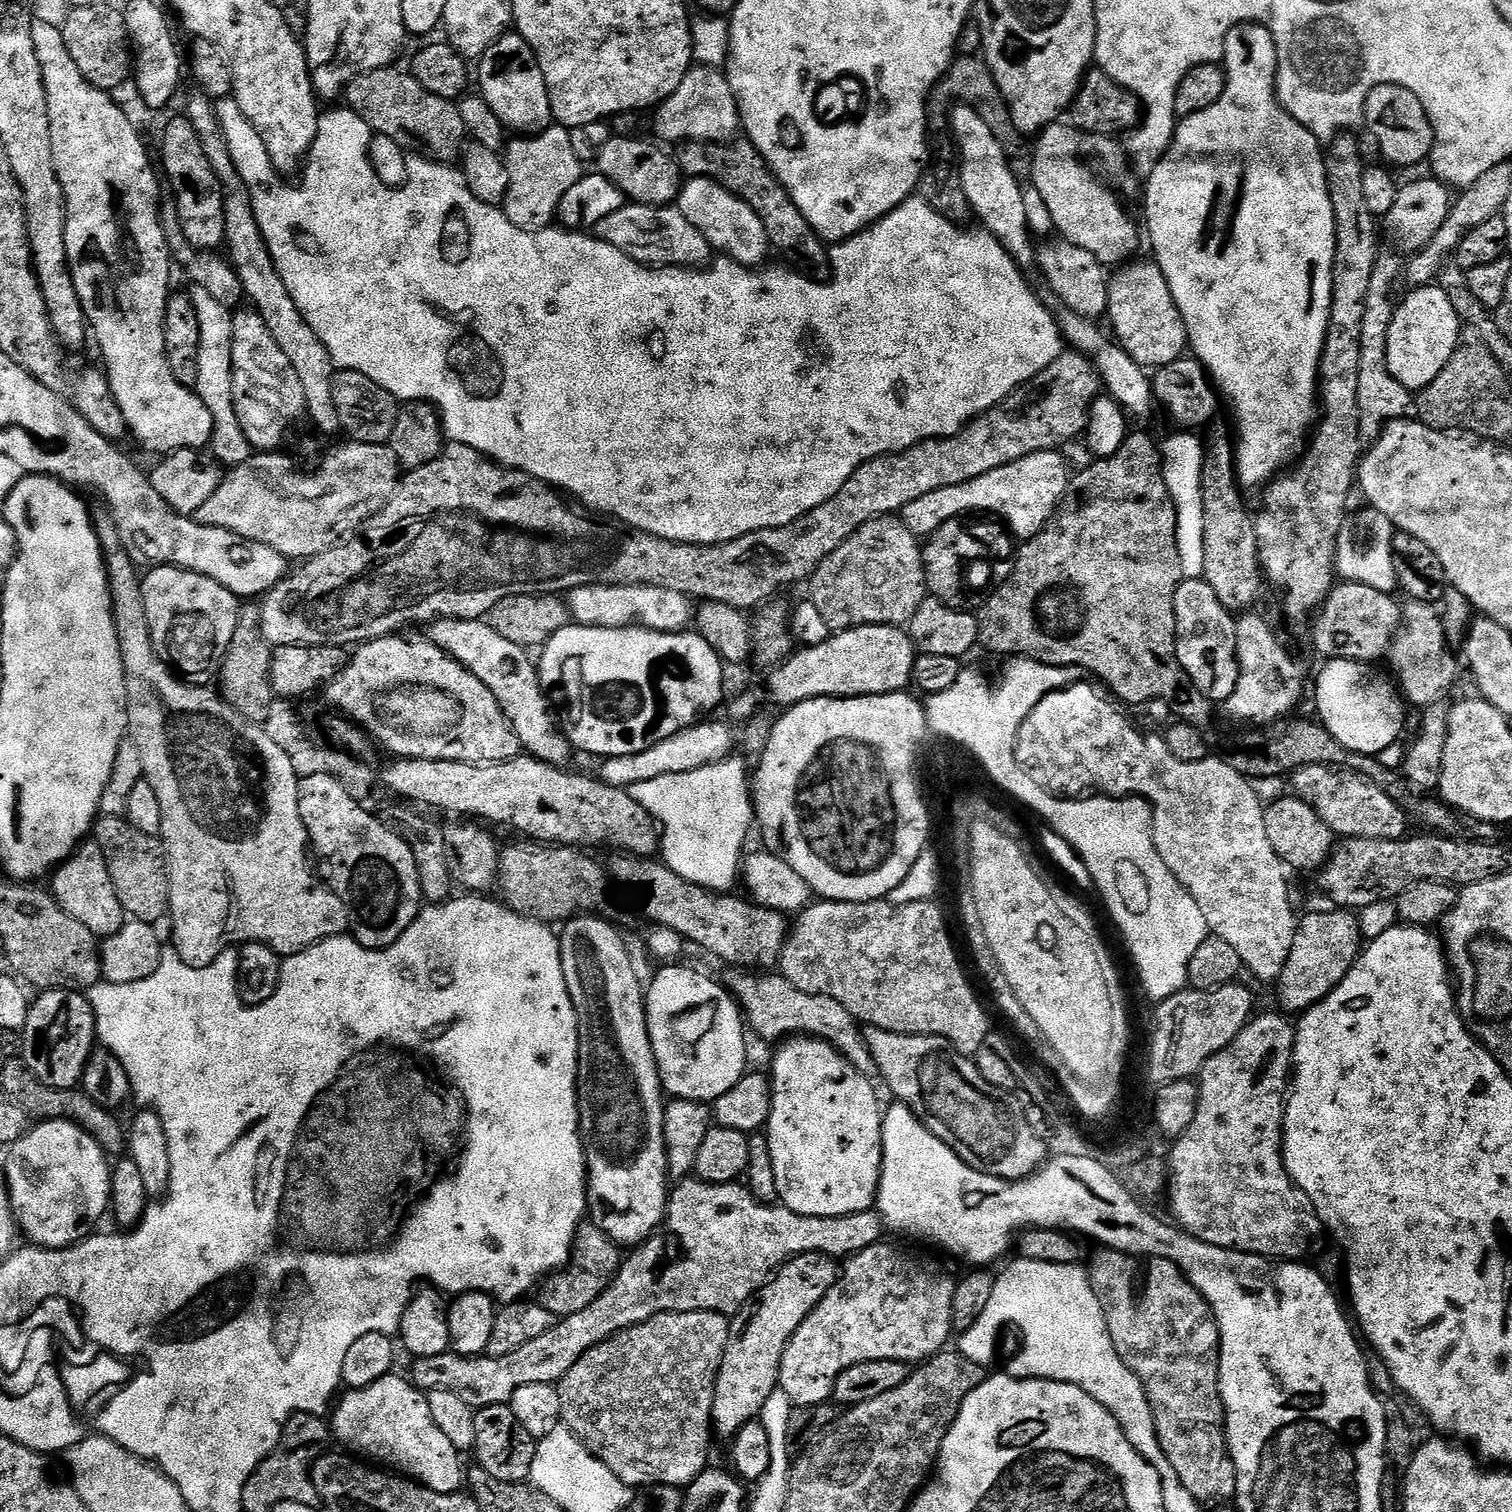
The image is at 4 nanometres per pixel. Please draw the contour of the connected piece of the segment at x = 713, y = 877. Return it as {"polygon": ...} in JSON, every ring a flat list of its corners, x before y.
{"polygon":[[729,758,721,761,719,764,712,764,702,766,698,770,692,770,689,773,682,774,670,774,669,776,663,776,662,778,654,778,650,782,638,782,633,784,631,789,632,797,647,810,652,817,654,817,659,831,662,833,660,838,659,851,662,853,663,863,668,865,670,870,674,870,674,874,678,874,682,878,686,878,686,882,694,882,700,884,709,892,719,892,721,894,727,893,735,884,738,884,738,877,742,872,742,857,745,855,746,847,744,843,748,840,748,831,753,831,754,828,754,809,752,806,752,794,750,791,750,772,745,767,745,761,743,759,736,760,736,758]]}

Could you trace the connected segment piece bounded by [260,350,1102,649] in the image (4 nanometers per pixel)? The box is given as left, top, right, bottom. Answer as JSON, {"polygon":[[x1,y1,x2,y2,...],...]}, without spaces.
{"polygon":[[1065,350,1061,352,1058,358,1054,358,1054,362,1050,362,1050,366,1046,366,1046,370,1039,372,1032,380,1026,381,1021,388,1017,388,1011,396,1007,396,1004,401,991,408,989,412,983,412,981,416,971,420,958,434,944,436,941,440,924,440,912,448,907,448,905,452,874,458,870,462,858,466,858,470,854,470,854,474,850,474,846,486,842,486,842,490,838,490,838,494,834,494,834,498,822,502,822,506,810,510,802,518,798,518,786,526,754,530,750,534,739,536,736,540,727,540,721,544,683,544,682,542,651,536,648,532,632,528,628,524,621,524,612,518,594,518,593,513,583,504,549,488,541,480,535,480,534,477,526,475,525,472,503,467,489,460,480,452,467,448,465,444,452,442,445,447,437,460,432,460,421,468,411,469,396,485,394,494,388,499,387,504,379,512,367,517,363,527,349,536,343,544,337,544,330,550,303,561,297,567,300,568,297,572,295,569,291,574,285,576,279,584,275,584,263,597,260,604,260,629,266,638,266,642,272,645,273,649,282,646,302,646,303,644,306,646,322,646,323,644,359,646,369,640,380,640,384,636,399,633,404,630,407,624,427,626,433,620,479,620,487,617,495,604,502,602,502,598,510,598,518,594,534,594,535,596,567,594,574,591,575,588,581,588,587,584,658,586,658,590,675,590,676,593,687,596,696,602,720,602,738,609,751,610,750,608,752,608,752,610,756,610,768,604,775,597,772,595,779,588,784,588,787,584,796,584,799,580,807,581,811,578,816,572,816,567,826,558,830,558,830,554,834,554,834,550,838,550,838,546,845,544,858,529,866,526,866,522,877,520,880,516,903,513,904,508,910,506,910,502,918,502,918,498,926,498,926,494,934,494,934,490,946,490,950,486,965,484,974,478,982,478,982,474,990,474,990,470,1010,466,1010,462,1018,462,1030,454,1055,452,1063,449,1063,444,1068,444,1071,440,1078,439,1079,436,1081,439,1088,431,1088,418,1092,415,1092,403,1097,396,1101,395,1101,392,1100,375,1096,372,1095,364,1083,352]]}

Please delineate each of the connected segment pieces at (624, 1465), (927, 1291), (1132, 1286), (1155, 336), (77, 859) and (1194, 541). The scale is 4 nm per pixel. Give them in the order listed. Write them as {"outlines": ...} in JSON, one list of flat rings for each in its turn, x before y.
{"outlines":[[[663,1312,654,1318,650,1318,641,1324,630,1326,610,1339,603,1340,598,1346,586,1350,574,1366,563,1378,560,1379,560,1418,563,1427,577,1436,601,1462,614,1474,618,1474,621,1482,629,1486,635,1484,648,1484,644,1486,667,1486,669,1488,687,1489,688,1485,694,1483,702,1473,709,1467,708,1443,714,1440,714,1429,712,1426,712,1407,714,1406,714,1386,716,1375,722,1362,724,1347,728,1341,728,1326,730,1320,723,1312]],[[881,1242,870,1246,866,1250,862,1250,856,1256,847,1257,845,1266,836,1277,836,1284,826,1294,826,1298,822,1298,822,1302,818,1302,818,1306,810,1315,802,1322,802,1326,798,1326,798,1330,790,1338,790,1342,786,1346,786,1350,782,1354,782,1366,780,1367,780,1383,779,1391,786,1393,791,1398,793,1405,797,1408,815,1408,818,1404,828,1404,832,1400,832,1391,834,1390,834,1382,838,1378,838,1374,842,1374,842,1370,846,1370,850,1366,854,1366,858,1362,870,1362,871,1360,902,1360,905,1362,923,1362,936,1355,937,1352,945,1351,948,1336,953,1335,952,1330,952,1303,954,1302,954,1290,956,1289,956,1280,948,1277,940,1268,931,1268,924,1260,919,1260,912,1252,903,1252,900,1248,895,1248,892,1244]],[[1101,1247,1086,1264,1088,1281,1102,1306,1114,1350,1126,1362,1146,1390,1158,1442,1174,1466,1174,1474,1201,1502,1229,1500,1236,1494,1236,1467,1228,1453,1228,1433,1224,1426,1224,1403,1220,1397,1220,1331,1204,1296,1168,1260,1125,1256,1112,1248]],[[1139,260,1129,261,1121,265,1110,278,1108,289,1108,311,1107,319,1110,318,1112,324,1111,331,1125,352,1130,354,1140,367,1146,370,1159,370,1166,365,1170,365,1176,360,1181,359,1187,351,1188,331,1186,330,1185,320,1174,302,1169,284,1162,274,1160,265,1154,260,1149,262,1138,262]],[[94,842,81,843,80,847,51,873,50,891,56,905,70,918,82,922,86,930,90,930,97,938,112,936,123,927,126,913,122,902,118,902,118,894,114,890,114,882,110,882,110,870,106,870,106,860,102,858,102,850]],[[1184,430,1180,440,1162,444,1164,481,1172,495,1178,518,1178,546,1182,558,1182,574,1186,580,1198,580,1204,575,1204,539,1202,538,1202,458,1204,445,1199,435]]]}

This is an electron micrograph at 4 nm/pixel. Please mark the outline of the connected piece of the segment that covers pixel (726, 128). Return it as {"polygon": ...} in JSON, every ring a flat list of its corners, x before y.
{"polygon":[[719,67,689,68,678,90,674,90,674,94,670,94,670,98,666,98,664,103,655,109,654,115,657,134,676,144,675,146,683,145,689,140,726,144,735,141,742,128,740,111,728,85,728,77]]}

